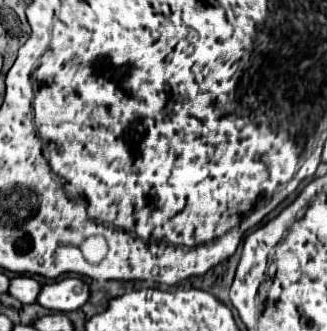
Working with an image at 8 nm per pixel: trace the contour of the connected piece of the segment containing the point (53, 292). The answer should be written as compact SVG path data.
M65 278L45 284L39 294L39 304L55 312L73 312L89 300L89 286L81 278Z

